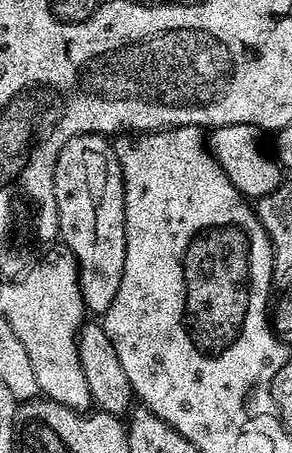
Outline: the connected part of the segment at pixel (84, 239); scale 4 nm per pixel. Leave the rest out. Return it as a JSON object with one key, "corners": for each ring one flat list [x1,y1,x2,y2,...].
{"corners":[[78,133,66,141,61,153,56,156,54,197,58,209,59,238,63,246,68,247,70,253,74,253,80,267,82,301,91,314,92,311,96,314,93,316,102,317,106,309,110,309,110,303,118,293,118,285,122,285,122,269,126,265,126,213,122,169,118,165,112,143,105,136]]}

